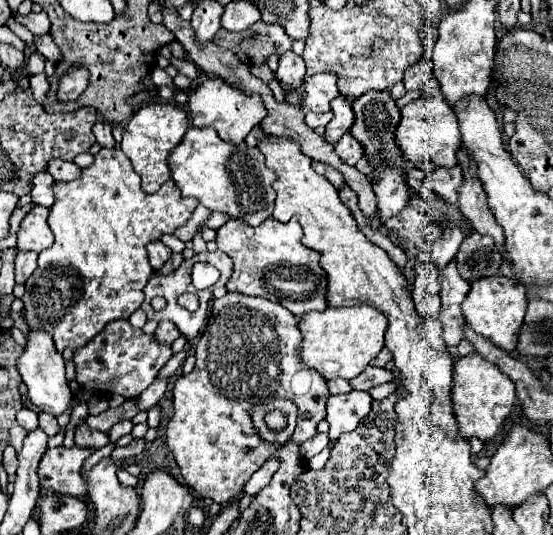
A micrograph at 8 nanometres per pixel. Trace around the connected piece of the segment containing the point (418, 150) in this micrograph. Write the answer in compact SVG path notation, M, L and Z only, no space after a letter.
M440 88L432 90L432 94L426 98L418 98L406 104L400 114L402 120L394 132L396 144L411 165L429 174L434 167L452 168L456 164L456 152L460 148L460 126L452 106L448 104Z

